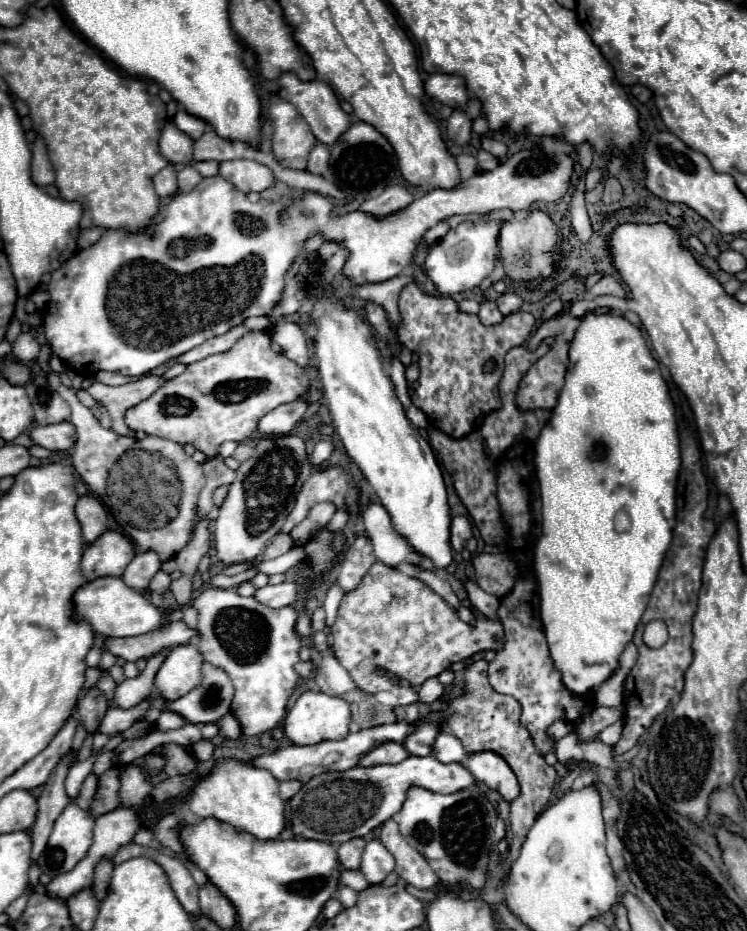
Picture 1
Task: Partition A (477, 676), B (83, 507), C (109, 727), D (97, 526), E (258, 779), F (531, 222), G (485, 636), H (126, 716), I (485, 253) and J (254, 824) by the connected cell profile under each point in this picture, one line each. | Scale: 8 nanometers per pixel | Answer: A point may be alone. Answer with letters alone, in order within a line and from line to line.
A
B D
C H
E J
F
G
I

